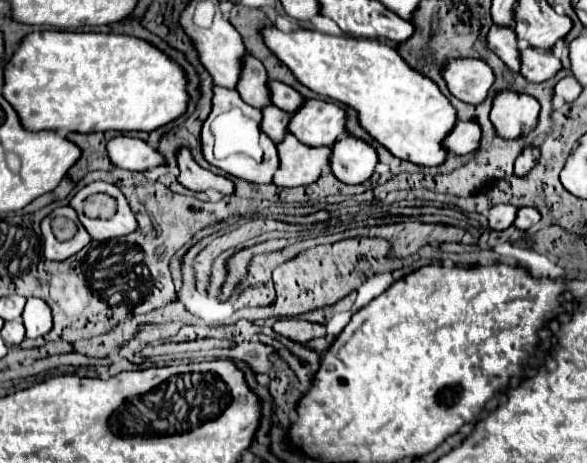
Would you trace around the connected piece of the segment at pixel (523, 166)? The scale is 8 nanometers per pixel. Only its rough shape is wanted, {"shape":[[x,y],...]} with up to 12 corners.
{"shape":[[526,147],[516,159],[514,173],[526,175],[540,159],[538,147]]}

